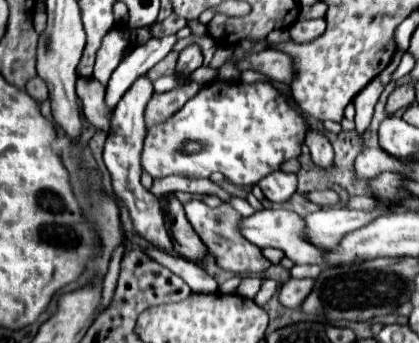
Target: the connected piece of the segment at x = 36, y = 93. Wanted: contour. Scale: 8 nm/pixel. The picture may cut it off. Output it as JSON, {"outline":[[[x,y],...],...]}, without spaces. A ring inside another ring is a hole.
{"outline":[[[34,77],[26,83],[26,93],[36,101],[46,101],[48,99],[48,87],[44,85],[44,81],[40,77]]]}

